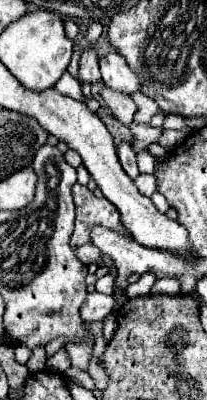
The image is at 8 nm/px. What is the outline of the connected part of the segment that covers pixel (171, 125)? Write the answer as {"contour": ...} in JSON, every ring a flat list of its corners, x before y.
{"contour":[[167,114,163,128,167,128,167,130,185,130,187,128,187,122,179,114]]}

